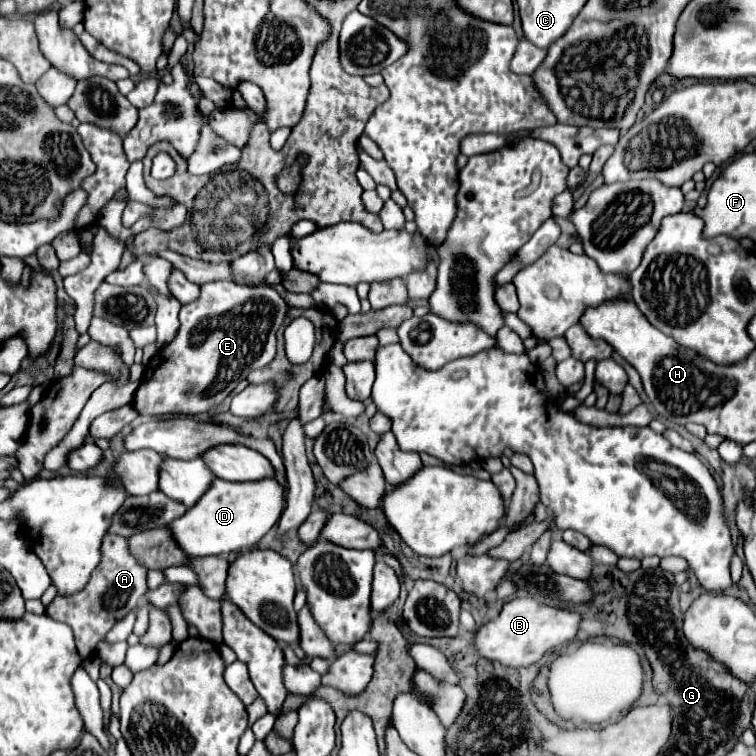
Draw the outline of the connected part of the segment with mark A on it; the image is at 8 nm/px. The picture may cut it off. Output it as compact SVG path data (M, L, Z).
M107 533L103 538L101 555L101 563L93 571L85 589L81 589L75 595L55 597L47 607L49 617L67 623L73 629L77 651L83 659L95 651L95 645L107 635L107 631L115 625L115 621L125 617L147 593L147 583L145 583L147 569L129 553L126 538Z

